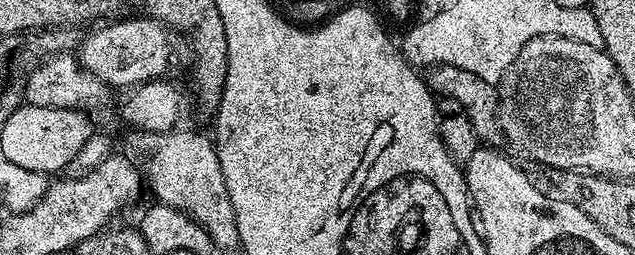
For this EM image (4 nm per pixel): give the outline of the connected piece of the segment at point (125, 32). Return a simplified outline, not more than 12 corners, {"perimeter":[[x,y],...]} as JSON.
{"perimeter":[[147,16],[85,33],[78,61],[109,88],[165,77],[173,31]]}

